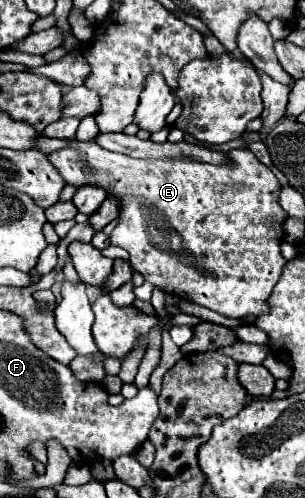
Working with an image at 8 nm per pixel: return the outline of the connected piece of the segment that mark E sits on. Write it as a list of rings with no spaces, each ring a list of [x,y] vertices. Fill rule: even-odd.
[[[232,149],[228,151],[228,159],[230,163],[224,165],[204,165],[204,161],[184,161],[182,157],[176,159],[134,159],[134,157],[126,157],[126,205],[120,205],[120,213],[118,213],[118,225],[110,235],[110,245],[118,245],[122,249],[126,249],[130,253],[130,265],[142,273],[142,277],[150,283],[154,283],[156,287],[160,287],[162,291],[176,295],[180,299],[198,303],[202,307],[208,307],[220,315],[232,317],[232,319],[240,319],[246,315],[254,315],[258,317],[260,313],[264,313],[266,309],[266,299],[270,297],[282,267],[286,263],[286,259],[280,253],[280,243],[284,237],[284,221],[288,219],[288,213],[282,211],[280,203],[278,203],[278,195],[280,195],[280,183],[276,179],[276,175],[272,173],[270,167],[266,167],[264,163],[260,163],[254,153],[250,149]],[[172,235],[180,237],[180,247],[182,251],[174,251],[172,249]]]

